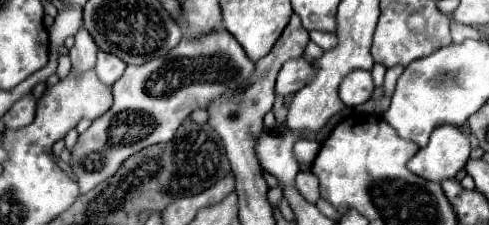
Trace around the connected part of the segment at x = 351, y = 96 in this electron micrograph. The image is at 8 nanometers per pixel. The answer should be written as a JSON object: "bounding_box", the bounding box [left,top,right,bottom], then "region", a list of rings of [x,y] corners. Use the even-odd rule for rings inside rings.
{"bounding_box":[339,70,373,106],"region":[[[353,70],[345,76],[345,80],[339,86],[339,98],[345,106],[359,106],[367,102],[373,94],[373,78],[367,70]]]}

